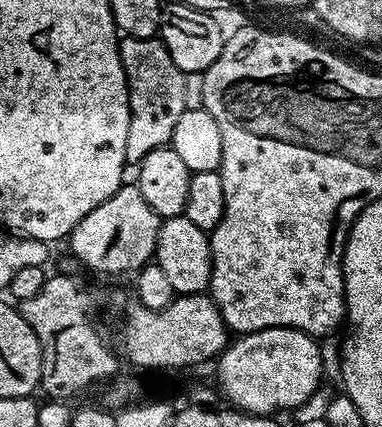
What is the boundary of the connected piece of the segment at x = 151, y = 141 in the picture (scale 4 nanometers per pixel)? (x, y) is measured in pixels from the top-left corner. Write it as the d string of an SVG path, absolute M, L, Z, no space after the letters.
M125 36L120 45L125 81L129 84L129 125L125 159L130 165L137 166L143 158L147 158L147 154L151 154L151 150L159 150L172 141L175 126L186 110L186 73L181 72L160 39Z

